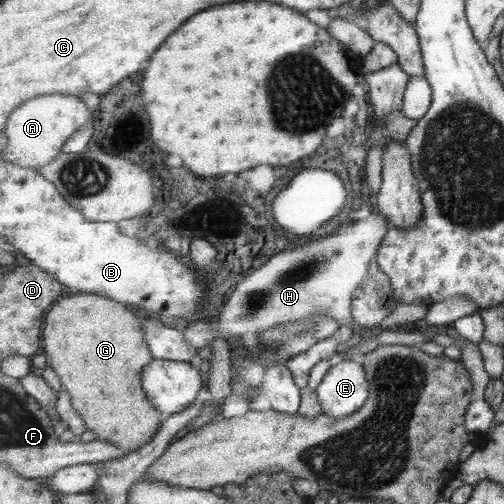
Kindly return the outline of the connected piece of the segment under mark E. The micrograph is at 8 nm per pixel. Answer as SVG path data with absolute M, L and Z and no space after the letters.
M336 360L334 367L327 373L323 382L316 388L322 412L342 419L355 414L370 398L370 381L361 360Z

